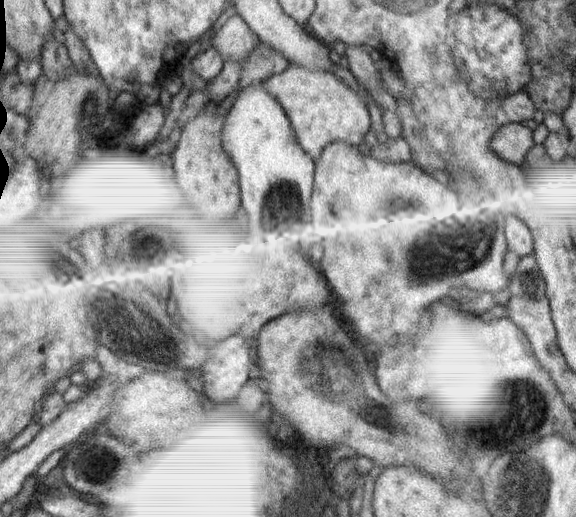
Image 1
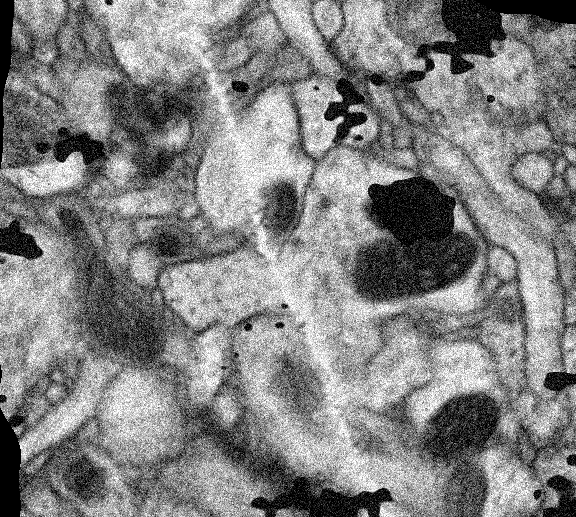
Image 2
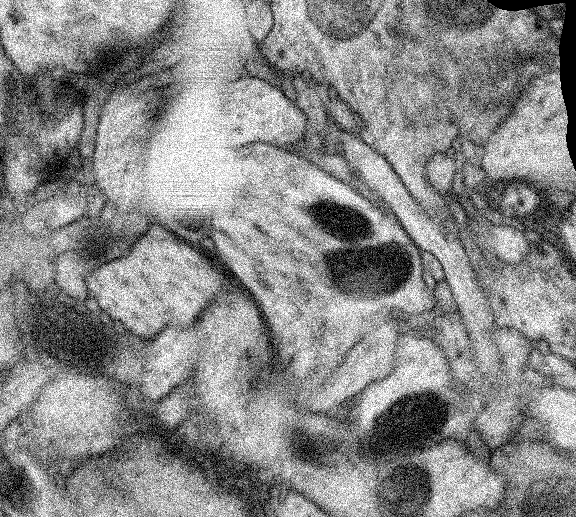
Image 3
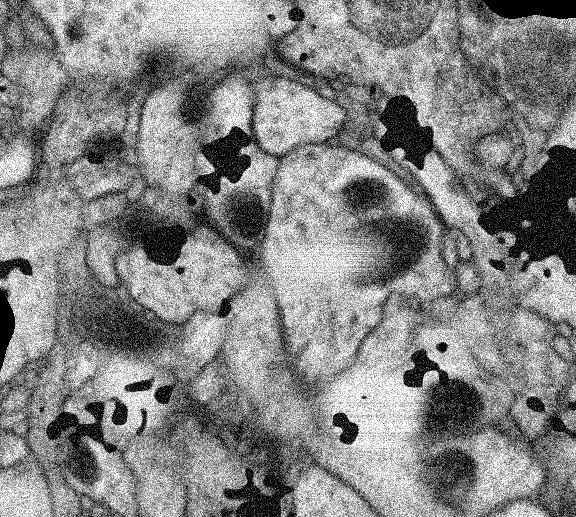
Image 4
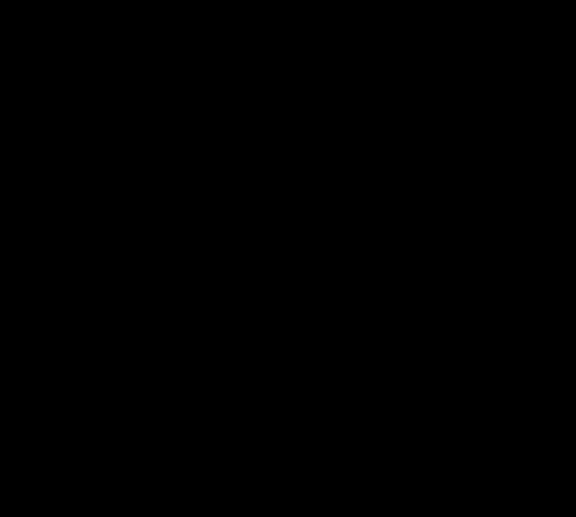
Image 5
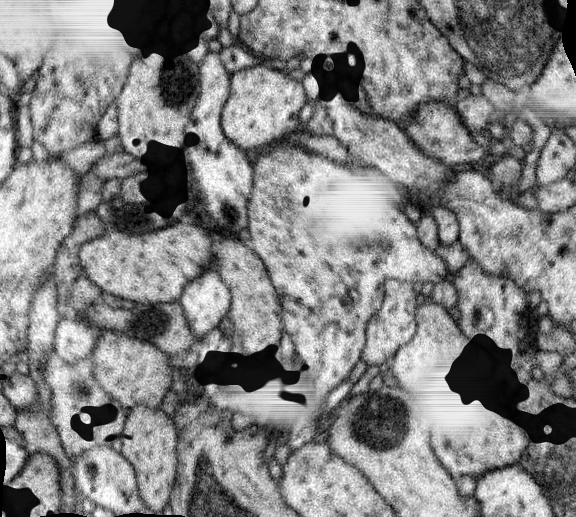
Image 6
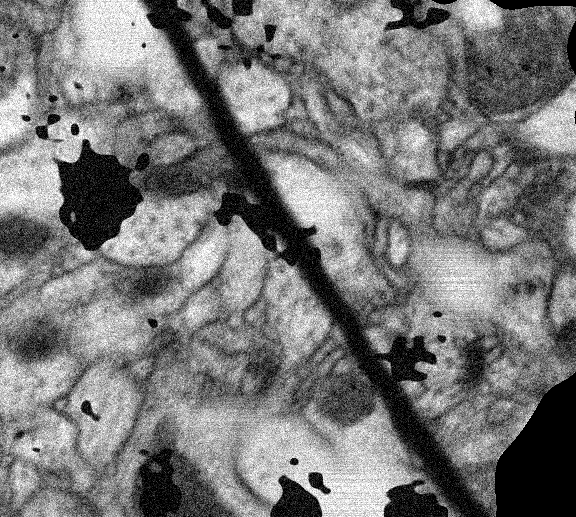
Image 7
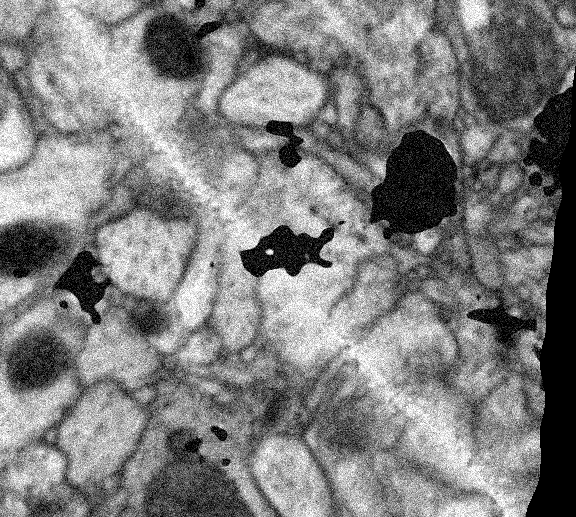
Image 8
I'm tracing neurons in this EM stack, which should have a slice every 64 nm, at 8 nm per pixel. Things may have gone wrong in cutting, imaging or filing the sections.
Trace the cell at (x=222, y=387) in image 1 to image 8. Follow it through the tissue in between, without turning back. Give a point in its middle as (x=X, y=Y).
(x=201, y=285)

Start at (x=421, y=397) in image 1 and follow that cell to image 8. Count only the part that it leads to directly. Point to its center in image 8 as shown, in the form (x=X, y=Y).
(x=376, y=293)

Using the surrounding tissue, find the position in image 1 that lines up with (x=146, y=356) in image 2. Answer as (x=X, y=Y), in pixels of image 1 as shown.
(x=168, y=362)

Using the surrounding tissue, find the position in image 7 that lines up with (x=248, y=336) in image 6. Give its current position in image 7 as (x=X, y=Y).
(x=225, y=300)

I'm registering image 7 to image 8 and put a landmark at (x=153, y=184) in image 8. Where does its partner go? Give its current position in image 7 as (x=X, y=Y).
(x=164, y=163)

